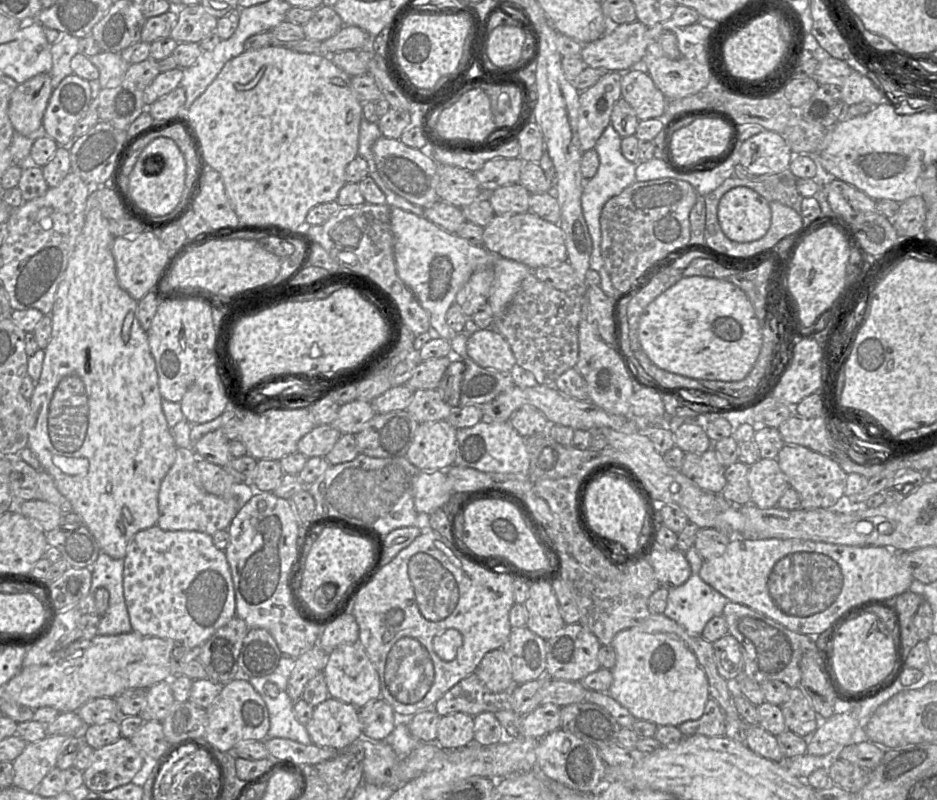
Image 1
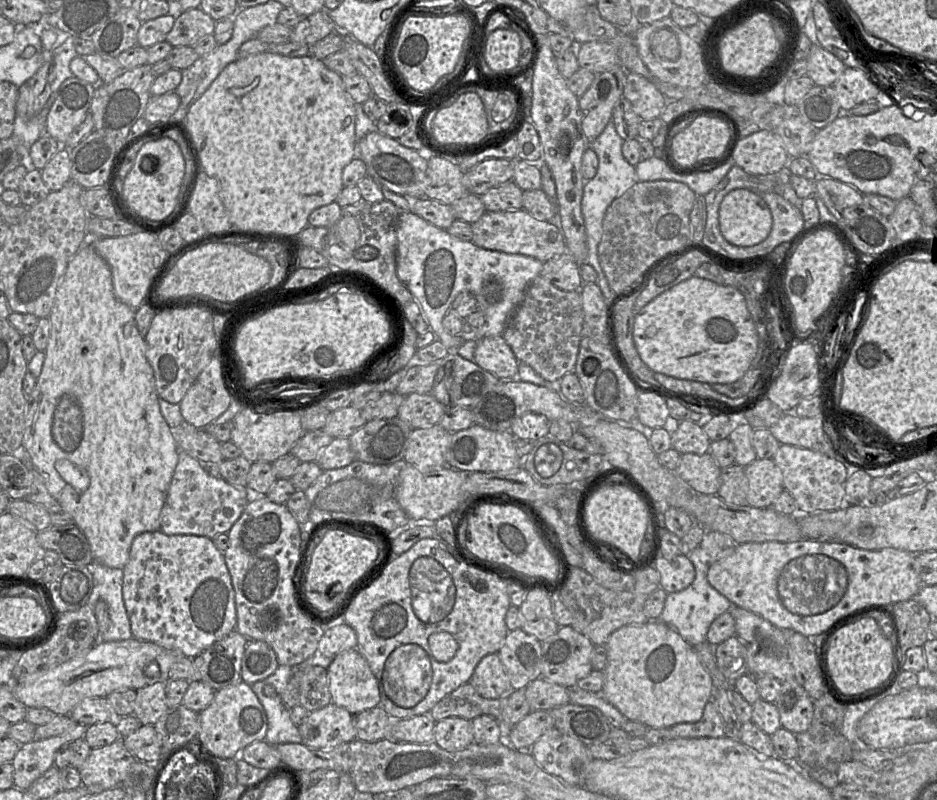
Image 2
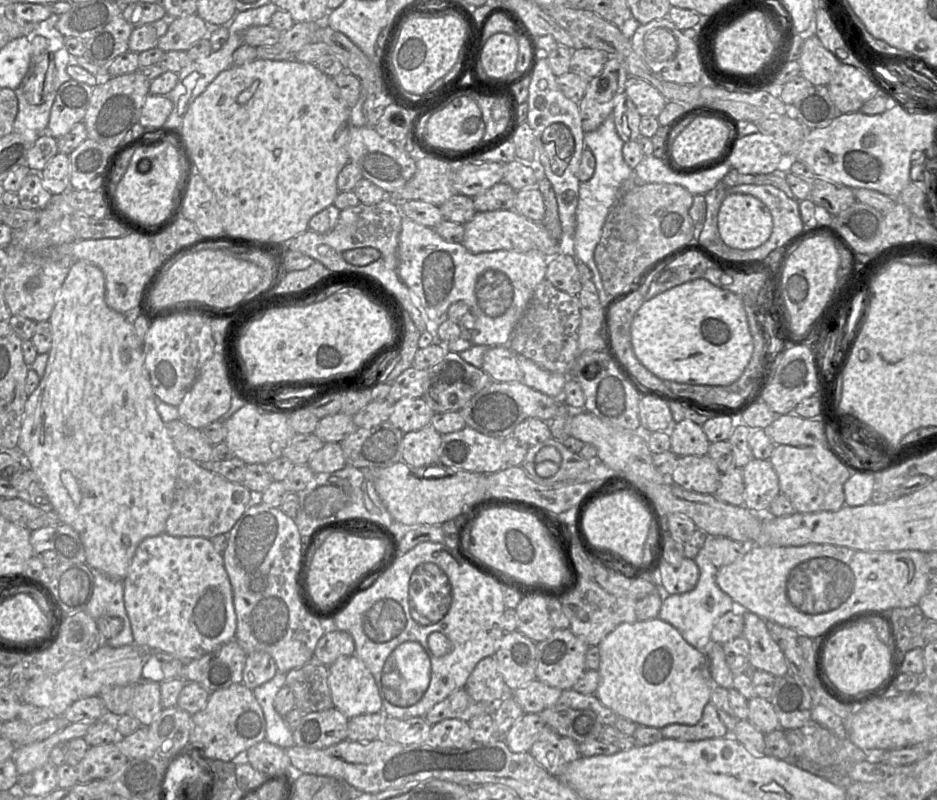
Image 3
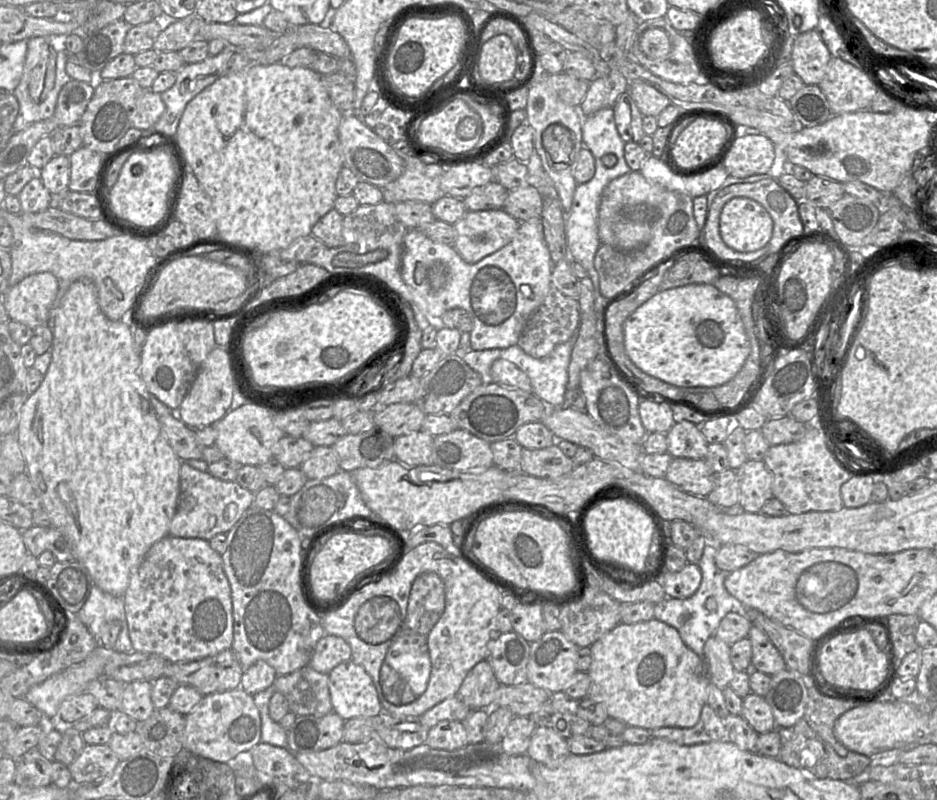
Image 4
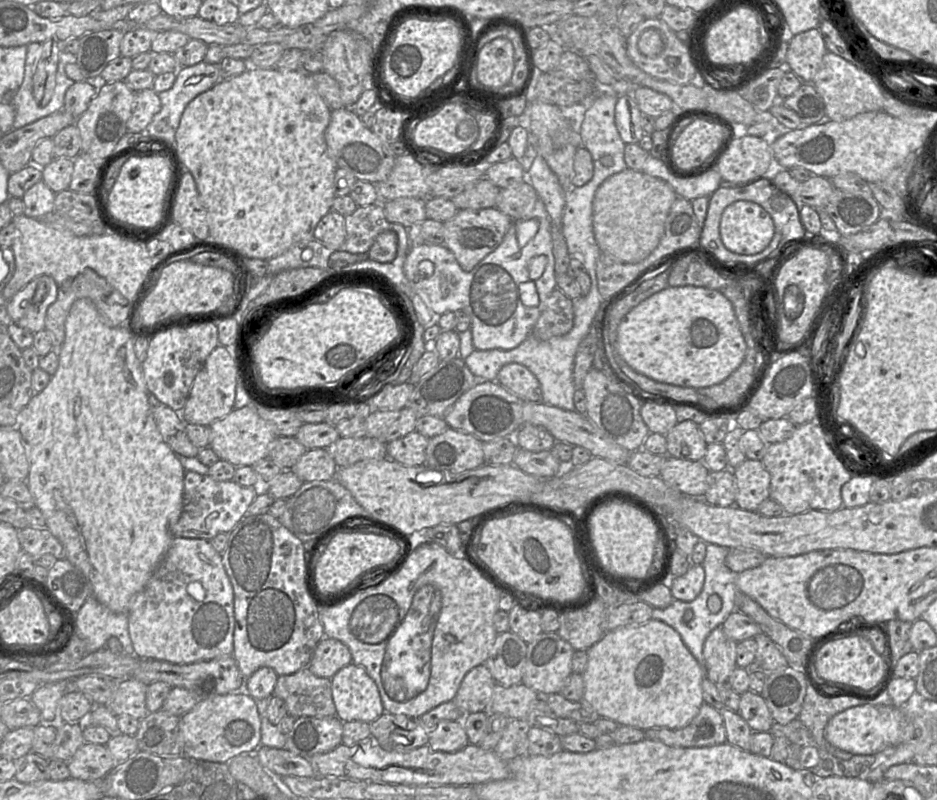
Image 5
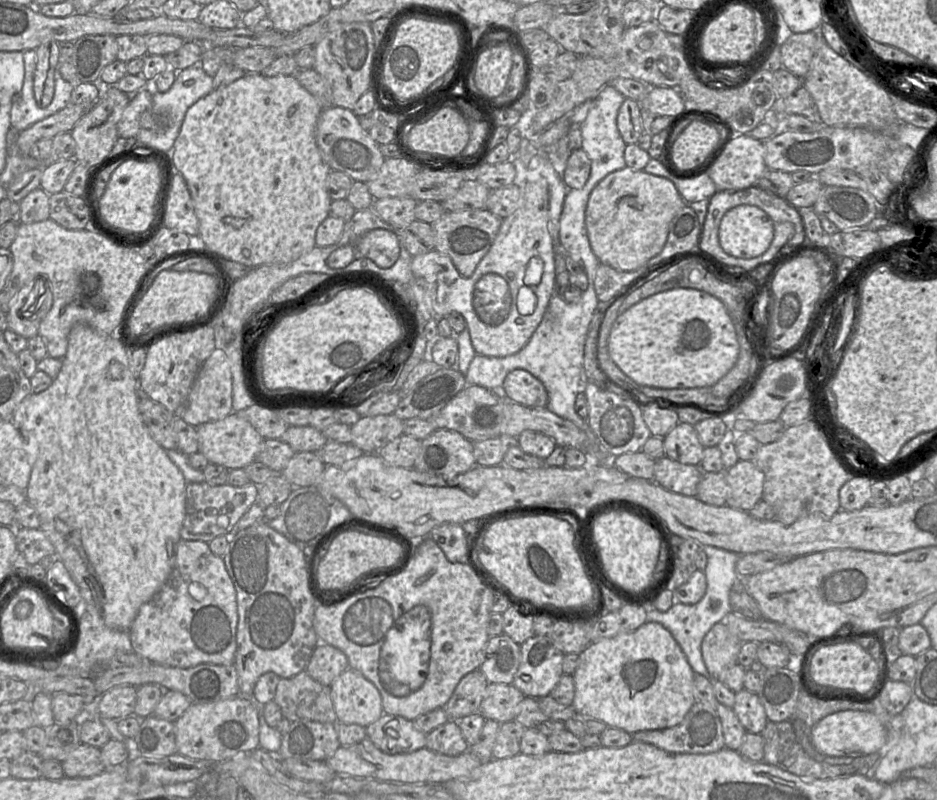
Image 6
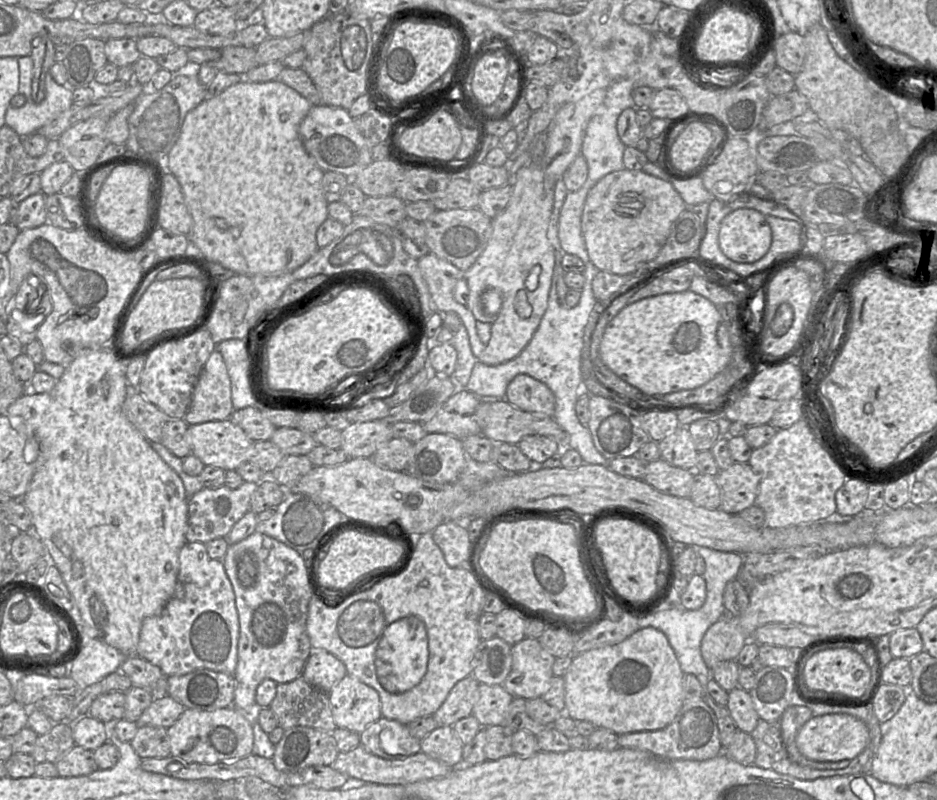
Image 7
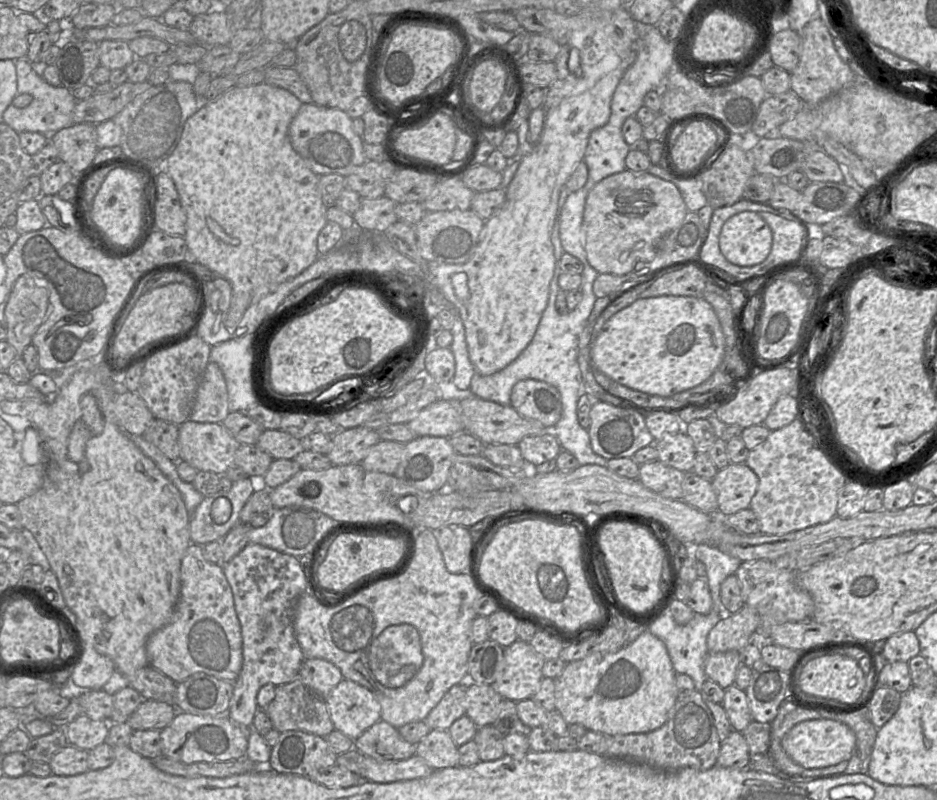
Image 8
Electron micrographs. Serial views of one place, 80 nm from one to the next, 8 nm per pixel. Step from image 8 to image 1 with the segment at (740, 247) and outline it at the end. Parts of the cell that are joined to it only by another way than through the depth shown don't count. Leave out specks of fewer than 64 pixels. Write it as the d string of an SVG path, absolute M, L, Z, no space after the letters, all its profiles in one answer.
M737 186L726 192L718 204L723 233L732 241L749 243L763 238L771 225L769 202L749 187Z

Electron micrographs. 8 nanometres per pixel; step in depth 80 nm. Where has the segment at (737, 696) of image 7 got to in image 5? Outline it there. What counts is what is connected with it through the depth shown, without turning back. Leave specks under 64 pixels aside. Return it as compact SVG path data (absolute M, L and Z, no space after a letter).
M751 690L740 695L738 714L753 732L769 732L774 724L771 712L763 697Z

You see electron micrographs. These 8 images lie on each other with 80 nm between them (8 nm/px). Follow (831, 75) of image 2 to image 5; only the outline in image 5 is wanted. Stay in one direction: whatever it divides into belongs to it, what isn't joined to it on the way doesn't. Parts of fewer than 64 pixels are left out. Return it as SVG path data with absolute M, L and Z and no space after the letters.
M818 28L793 36L789 42L785 66L802 82L812 82L827 48Z

